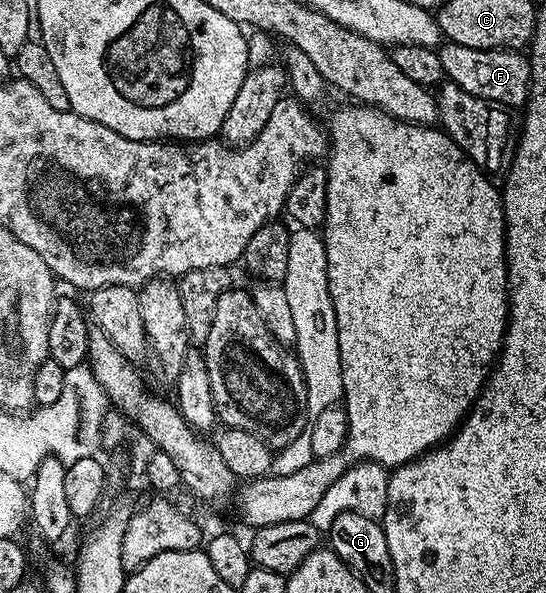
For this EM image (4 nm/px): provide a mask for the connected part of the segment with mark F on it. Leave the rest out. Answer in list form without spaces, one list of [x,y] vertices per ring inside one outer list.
[[[446,42],[437,51],[437,56],[446,78],[464,88],[464,92],[472,92],[472,96],[507,108],[525,107],[526,99],[530,96],[530,60],[525,53],[517,50],[464,48],[464,44]]]

